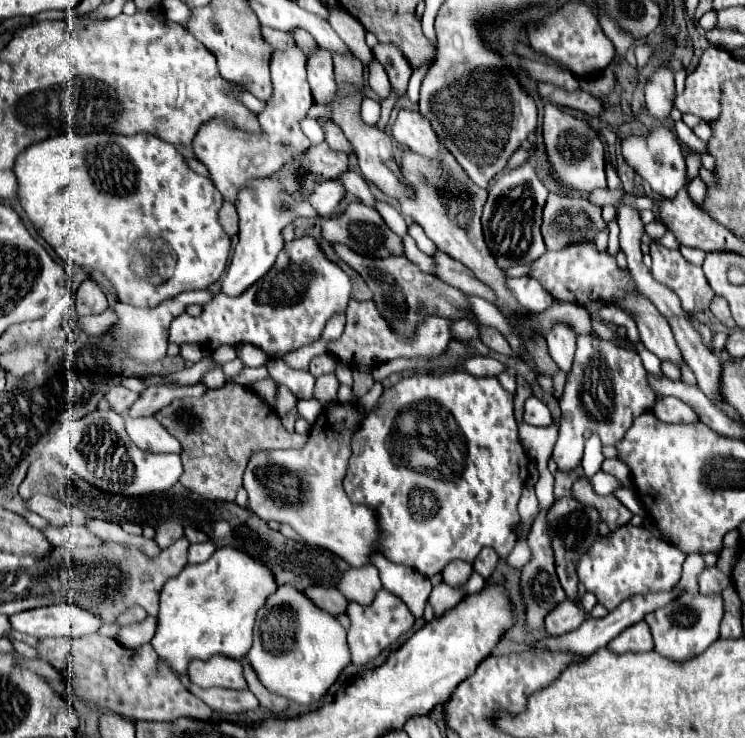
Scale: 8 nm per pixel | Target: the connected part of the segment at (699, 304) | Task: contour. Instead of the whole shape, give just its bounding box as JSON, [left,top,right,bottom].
[650,243,714,313]

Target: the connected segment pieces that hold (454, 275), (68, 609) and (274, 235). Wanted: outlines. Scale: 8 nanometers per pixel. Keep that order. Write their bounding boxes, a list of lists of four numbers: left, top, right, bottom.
[[436,253,496,303],[10,603,102,639],[220,179,320,297]]

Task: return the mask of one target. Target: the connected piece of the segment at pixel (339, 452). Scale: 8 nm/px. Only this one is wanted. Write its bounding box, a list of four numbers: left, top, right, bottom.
[244,403,378,567]

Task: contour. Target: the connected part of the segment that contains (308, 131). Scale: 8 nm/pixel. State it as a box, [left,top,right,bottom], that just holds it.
[300,119,324,145]

